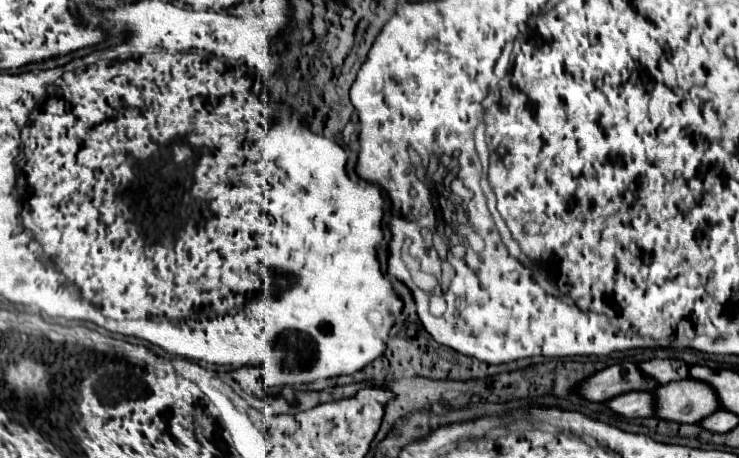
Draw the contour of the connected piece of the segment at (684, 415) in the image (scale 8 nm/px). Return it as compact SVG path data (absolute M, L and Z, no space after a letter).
M692 378L670 382L654 390L654 414L660 420L678 424L696 424L718 408L710 386Z

